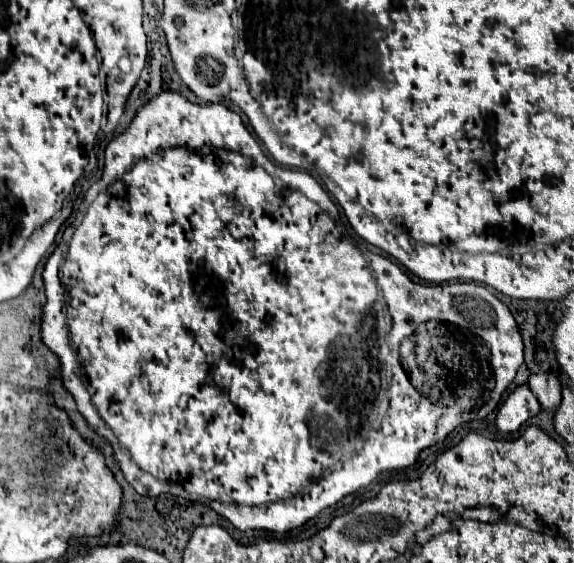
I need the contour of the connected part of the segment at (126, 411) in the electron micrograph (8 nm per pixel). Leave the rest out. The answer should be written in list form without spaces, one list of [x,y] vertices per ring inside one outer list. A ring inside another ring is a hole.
[[[165,90],[165,92],[159,92],[157,96],[153,96],[151,100],[147,100],[145,104],[143,104],[143,108],[139,108],[137,110],[137,114],[135,114],[135,118],[133,118],[133,122],[129,124],[129,128],[125,130],[125,132],[121,132],[121,134],[117,134],[109,144],[107,144],[107,148],[105,148],[105,168],[103,168],[103,176],[101,179],[95,182],[87,191],[87,202],[91,202],[93,200],[93,196],[97,196],[97,193],[100,193],[95,200],[93,200],[93,204],[89,206],[89,210],[85,212],[85,218],[81,220],[81,224],[75,228],[75,234],[73,234],[73,238],[71,238],[71,242],[69,242],[69,234],[65,234],[63,236],[63,244],[58,245],[51,256],[49,256],[49,260],[47,260],[47,264],[45,264],[45,270],[43,270],[43,284],[45,284],[45,296],[47,296],[47,302],[45,302],[45,306],[43,306],[43,316],[41,316],[41,342],[47,346],[47,350],[51,350],[55,356],[59,356],[59,362],[61,362],[61,378],[63,378],[63,386],[65,386],[65,390],[73,396],[73,400],[77,402],[77,410],[79,410],[79,414],[87,420],[87,424],[89,424],[89,428],[91,430],[95,430],[97,434],[101,434],[109,444],[111,444],[111,448],[113,448],[113,456],[115,456],[115,460],[117,460],[117,466],[119,466],[119,470],[123,472],[123,476],[125,476],[125,480],[141,494],[141,496],[149,496],[149,498],[155,498],[155,496],[161,496],[163,494],[163,488],[167,486],[167,482],[177,482],[177,484],[181,484],[189,494],[197,494],[197,496],[201,496],[201,498],[205,498],[205,500],[219,500],[219,502],[209,502],[209,506],[217,512],[217,514],[221,514],[223,518],[227,518],[237,530],[241,530],[241,532],[245,532],[245,530],[269,530],[269,532],[277,532],[277,534],[287,534],[287,532],[291,532],[291,530],[295,530],[295,528],[299,528],[299,526],[303,526],[305,522],[309,522],[311,518],[315,518],[323,508],[329,508],[329,506],[333,506],[333,504],[337,504],[341,498],[345,498],[347,494],[351,494],[351,492],[357,492],[357,490],[361,490],[361,488],[365,488],[365,486],[369,486],[381,472],[387,472],[387,470],[401,470],[401,468],[409,468],[409,466],[413,466],[415,462],[417,462],[417,458],[419,458],[419,452],[421,450],[425,450],[425,448],[429,448],[429,446],[433,446],[435,442],[439,442],[439,440],[443,440],[453,428],[457,428],[459,424],[463,424],[463,422],[468,422],[473,420],[482,420],[492,412],[499,404],[499,400],[501,400],[501,392],[505,392],[507,390],[507,386],[513,382],[513,378],[515,378],[515,374],[517,374],[517,370],[519,370],[519,366],[523,364],[523,342],[521,342],[521,334],[519,334],[519,326],[517,326],[517,322],[515,322],[515,318],[511,316],[511,312],[509,312],[509,308],[501,302],[501,300],[497,300],[485,286],[481,286],[481,284],[473,284],[473,282],[445,282],[445,284],[417,284],[417,282],[413,282],[397,264],[393,264],[391,260],[387,260],[385,258],[385,250],[381,250],[379,246],[373,246],[373,244],[369,244],[367,240],[353,240],[353,236],[349,234],[349,228],[342,224],[340,218],[340,212],[338,210],[337,205],[331,200],[330,196],[326,191],[324,191],[322,186],[305,171],[302,170],[293,170],[293,169],[284,169],[279,166],[275,166],[275,162],[271,162],[265,156],[265,152],[261,150],[261,146],[259,146],[259,142],[251,136],[251,132],[245,128],[245,124],[241,122],[241,118],[239,118],[239,114],[237,112],[233,112],[233,110],[229,110],[227,106],[223,106],[223,104],[193,104],[193,102],[189,102],[185,96],[181,96],[181,94],[177,94],[177,92],[171,92],[171,90]],[[392,318],[393,324],[395,324],[395,328],[397,328],[397,333],[394,335],[388,335],[389,331],[392,330]],[[81,364],[83,364],[83,368],[85,368],[85,372],[87,372],[87,378],[89,378],[89,384],[87,384],[87,392],[89,392],[89,396],[91,396],[91,400],[89,398],[85,398],[85,386],[83,386],[83,368],[81,368]],[[329,364],[331,364],[331,376],[335,374],[337,378],[335,378],[335,400],[333,400],[333,384],[329,384]],[[467,398],[469,400],[477,400],[477,406],[472,409],[472,412],[464,411],[461,406],[457,406],[457,404],[453,404],[453,408],[447,408],[447,406],[435,406],[435,404],[431,404],[429,400],[443,400],[443,404],[453,404],[453,402],[457,402],[457,400],[461,400],[461,402],[467,402]],[[97,412],[99,412],[99,416],[103,418],[103,422],[113,430],[113,434],[119,438],[119,444],[121,444],[121,448],[125,448],[125,450],[121,450],[119,448],[119,444],[117,444],[117,440],[113,438],[113,434],[107,430],[107,426],[101,422],[101,418],[97,416]],[[373,423],[381,423],[381,428],[379,430],[373,430],[371,432],[371,442],[367,442],[359,452],[354,452],[355,444],[357,444],[357,440],[359,440],[359,436],[361,436],[361,440],[365,440],[367,438],[367,432],[371,430],[371,424]],[[333,452],[338,452],[338,462],[339,460],[348,459],[343,466],[341,466],[341,470],[337,470],[337,472],[329,472],[331,468],[334,468],[335,462],[337,462],[337,458],[333,459]],[[133,462],[141,468],[141,470],[145,470],[147,474],[151,474],[151,476],[155,476],[155,480],[151,478],[151,476],[147,476],[145,472],[141,472],[141,470],[137,470],[137,466],[133,464]],[[311,486],[311,494],[309,496],[297,496],[299,492],[303,492],[303,490],[307,490]]]

